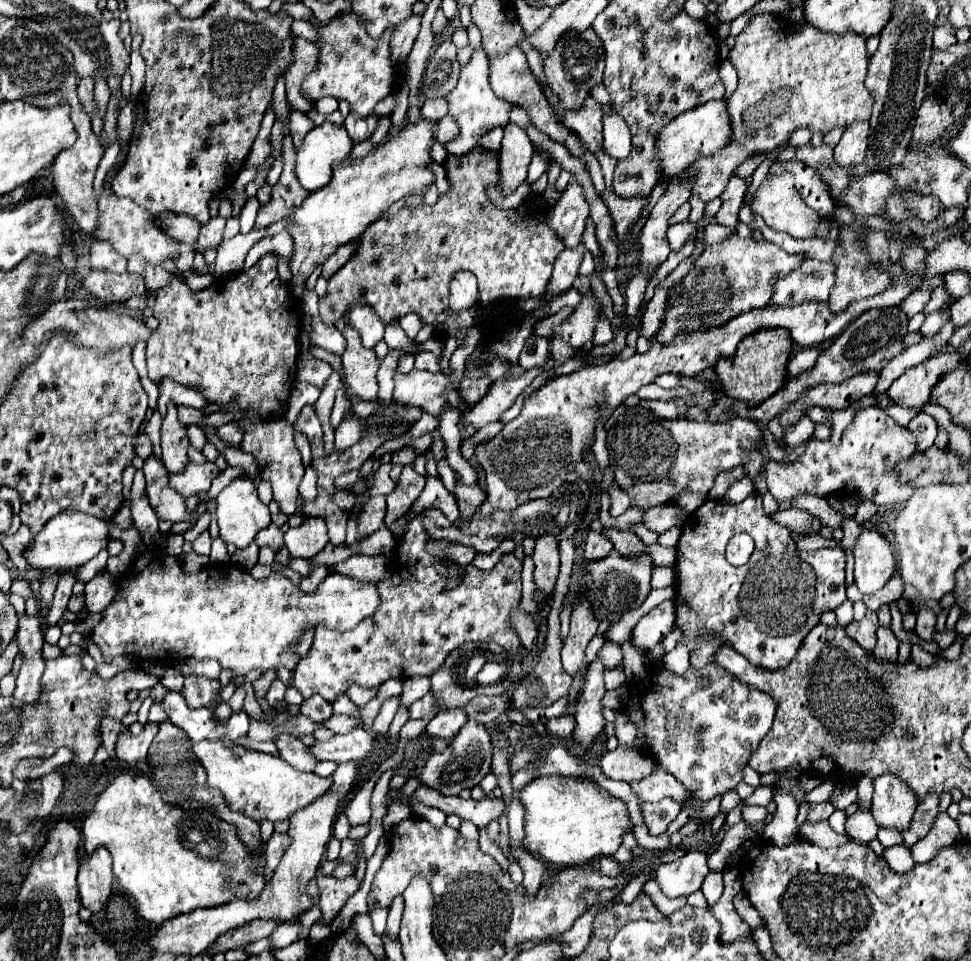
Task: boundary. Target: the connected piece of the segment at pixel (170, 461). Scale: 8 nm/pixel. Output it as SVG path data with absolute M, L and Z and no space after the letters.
M175 402L167 404L167 414L161 426L161 450L163 450L163 464L171 474L185 470L189 440L185 434L185 426L177 420L177 406Z

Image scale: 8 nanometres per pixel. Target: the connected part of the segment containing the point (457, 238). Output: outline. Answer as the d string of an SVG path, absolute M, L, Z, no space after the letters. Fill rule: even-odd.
M475 146L465 156L449 156L445 162L445 172L449 178L449 190L439 196L435 206L417 206L409 208L403 206L395 216L387 218L381 216L377 222L373 222L361 236L355 254L341 266L331 278L325 296L319 298L319 314L323 322L333 324L337 318L343 316L349 308L356 303L369 302L377 314L381 314L381 320L385 324L399 320L407 312L417 312L423 324L431 324L437 332L443 334L443 338L457 338L457 344L461 346L467 338L467 328L459 328L457 318L459 312L447 312L449 306L443 304L443 300L449 300L451 292L451 280L455 272L469 270L477 276L479 284L479 304L483 308L495 310L487 316L487 324L483 328L483 340L481 344L487 344L491 338L501 338L507 330L513 328L513 306L519 300L529 298L541 298L547 290L553 262L557 254L565 248L561 238L553 228L549 228L547 218L541 212L547 212L547 206L543 202L535 202L533 206L523 204L513 210L499 210L487 196L489 186L499 188L499 154L493 150L485 150L481 146ZM441 312L447 312L447 318L443 322L437 322L437 316Z

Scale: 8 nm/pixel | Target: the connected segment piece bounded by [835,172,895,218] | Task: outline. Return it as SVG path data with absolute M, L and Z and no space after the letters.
M869 172L863 180L851 176L849 192L841 200L835 200L835 204L845 204L865 218L875 216L879 210L885 210L885 198L893 192L893 188L895 184L885 172Z

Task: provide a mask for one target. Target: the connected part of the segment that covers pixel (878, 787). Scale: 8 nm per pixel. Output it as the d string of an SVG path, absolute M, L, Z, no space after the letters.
M883 774L875 780L871 814L875 822L883 828L895 828L899 832L907 830L917 808L917 798L905 782L893 774Z

